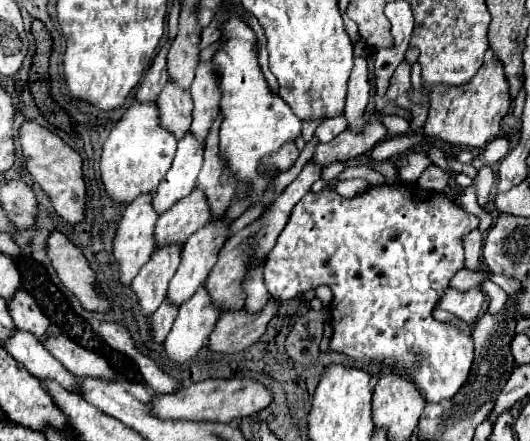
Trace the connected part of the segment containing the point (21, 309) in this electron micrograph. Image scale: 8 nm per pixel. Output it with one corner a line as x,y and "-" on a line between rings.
18,291
16,297
8,303
12,319
18,329
36,335
36,339
44,341
50,333
50,319
40,311
34,297
26,291

